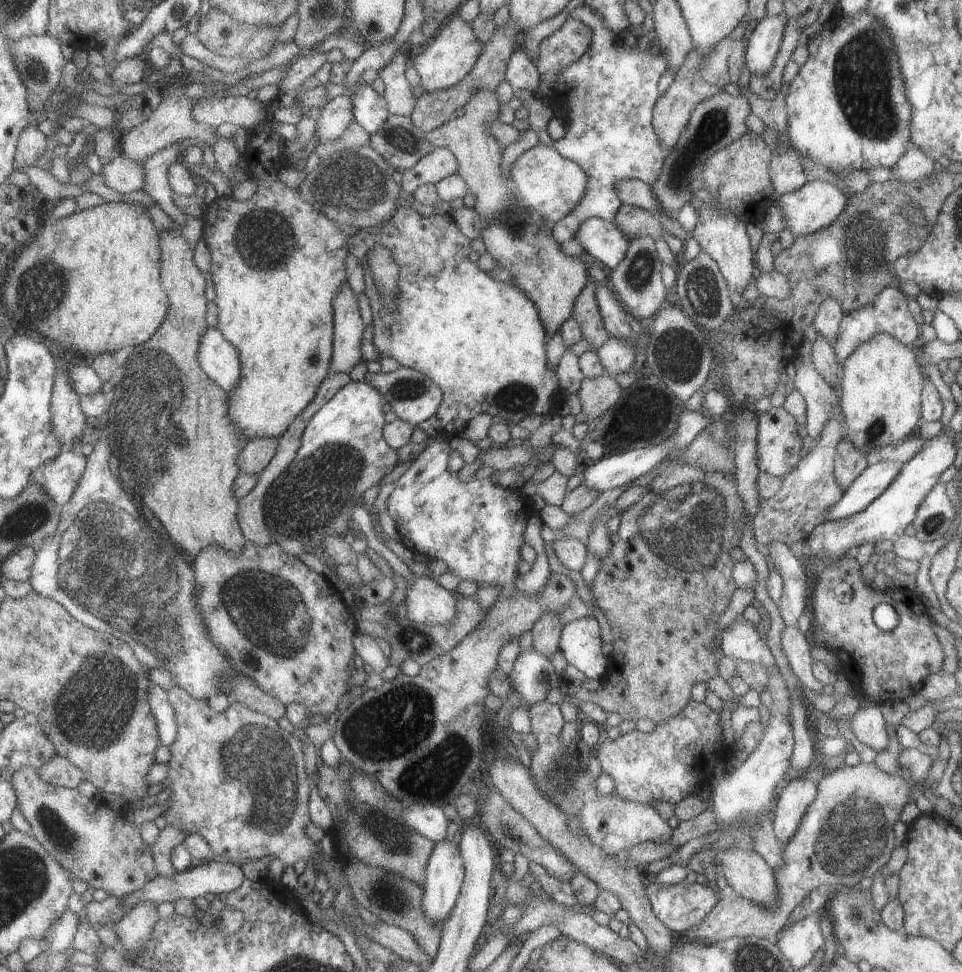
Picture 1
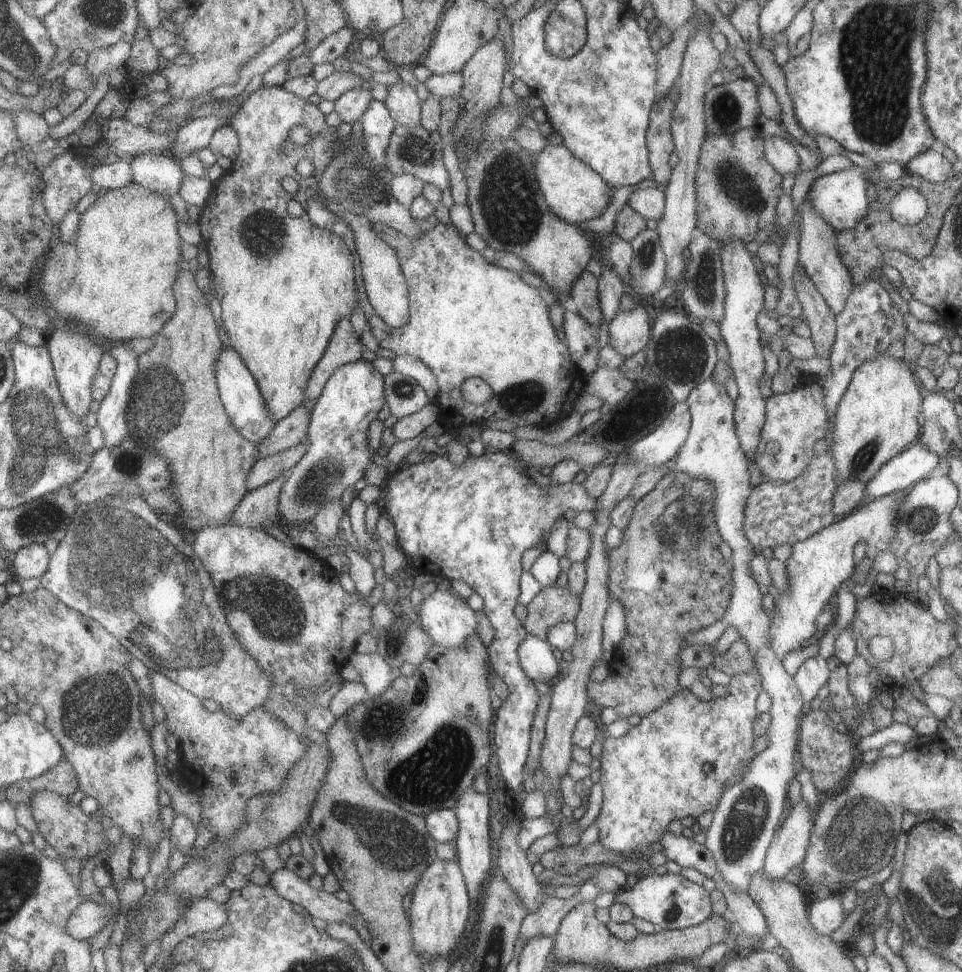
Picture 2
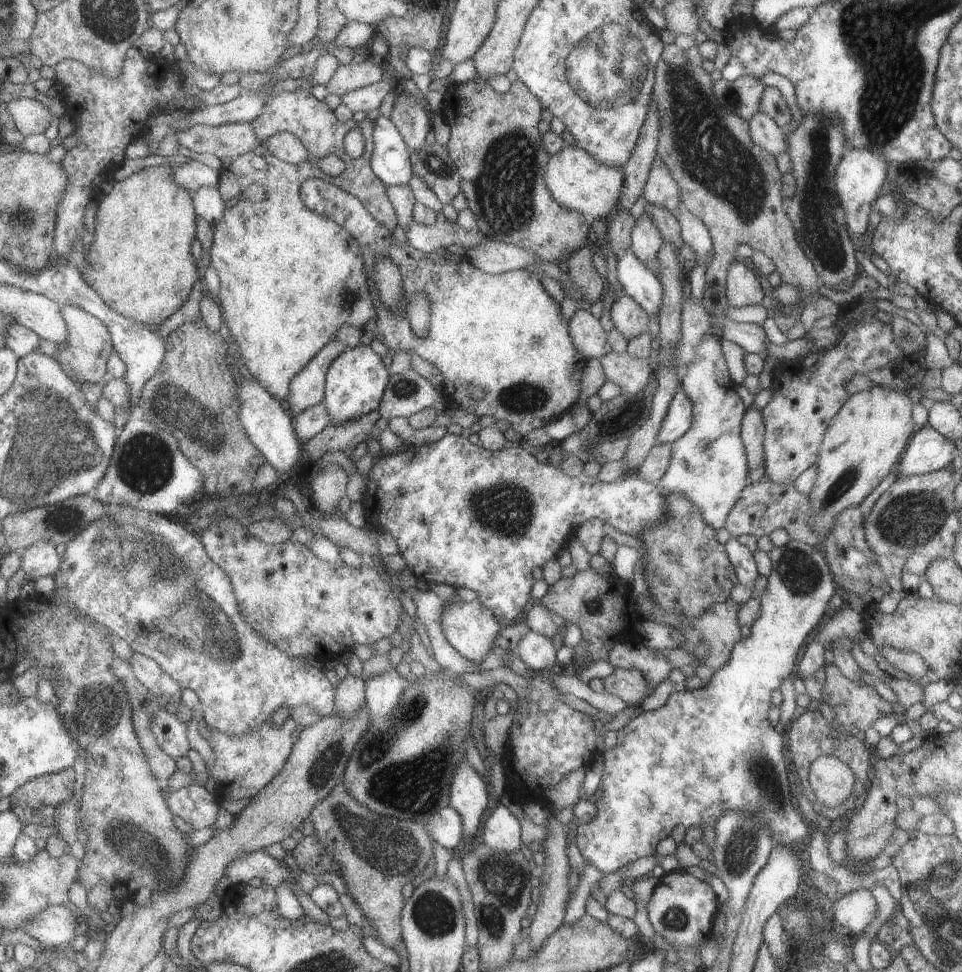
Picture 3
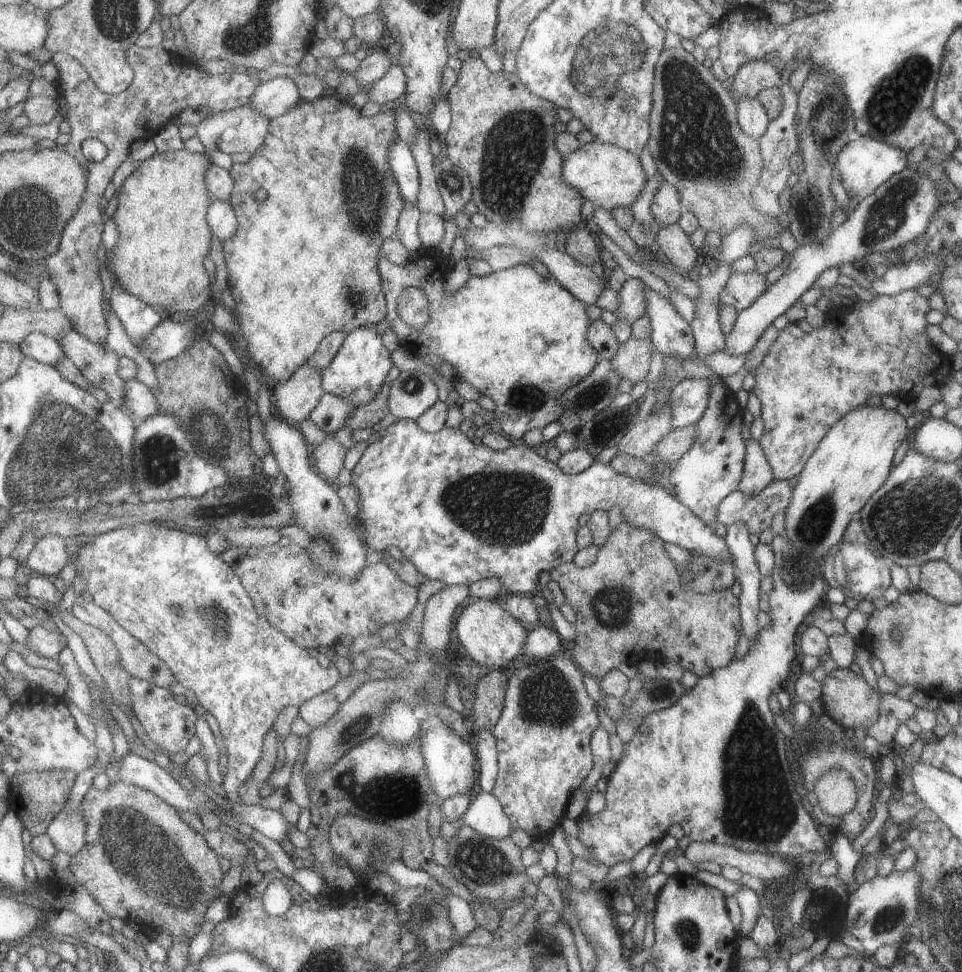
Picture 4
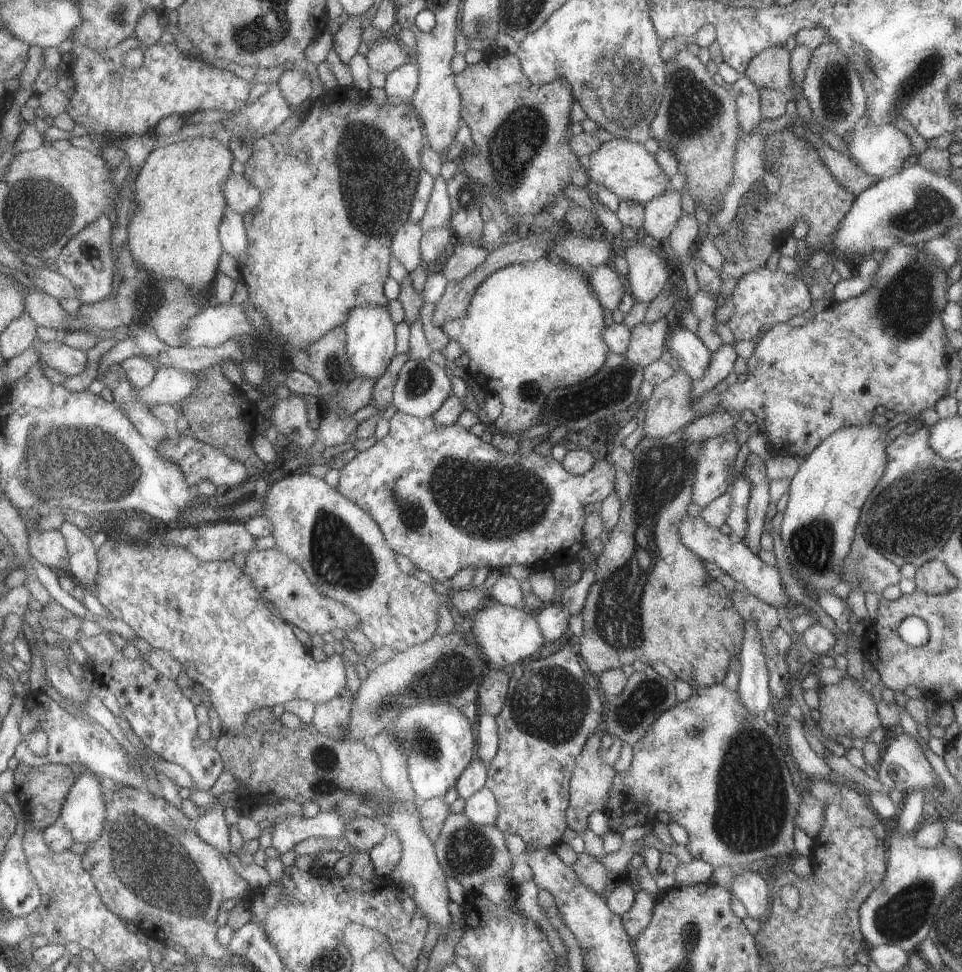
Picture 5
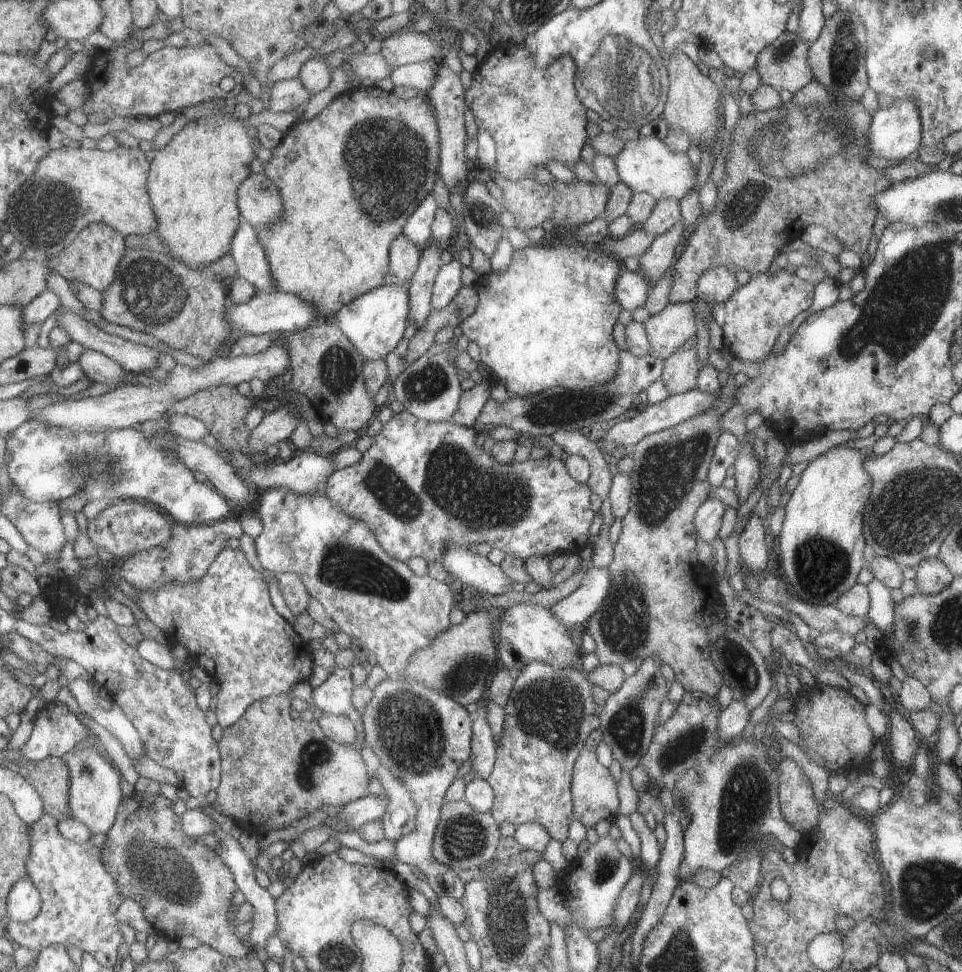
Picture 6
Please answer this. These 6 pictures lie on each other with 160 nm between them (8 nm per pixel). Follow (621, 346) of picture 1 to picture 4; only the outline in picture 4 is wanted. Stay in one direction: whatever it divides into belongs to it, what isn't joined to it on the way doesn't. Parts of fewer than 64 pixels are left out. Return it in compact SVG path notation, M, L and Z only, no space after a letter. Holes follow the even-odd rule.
M629 278L625 280L616 292L618 303L613 314L617 319L632 324L645 314L644 288L645 285L639 279Z

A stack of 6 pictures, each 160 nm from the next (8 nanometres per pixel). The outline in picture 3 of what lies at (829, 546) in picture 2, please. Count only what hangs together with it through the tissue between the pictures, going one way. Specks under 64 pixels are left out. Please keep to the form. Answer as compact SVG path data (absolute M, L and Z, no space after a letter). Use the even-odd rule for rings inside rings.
M790 540L781 547L773 547L768 552L769 558L773 568L769 574L766 587L761 592L760 596L760 612L759 616L753 621L750 626L750 635L746 638L739 639L731 649L729 660L718 668L709 682L700 689L676 688L665 699L663 705L659 708L643 711L636 718L630 719L627 724L616 731L615 745L611 746L606 752L602 753L604 756L604 763L602 775L600 776L599 788L597 787L597 794L599 794L596 801L593 803L596 806L596 815L589 822L577 824L576 826L576 845L585 862L588 861L593 867L598 869L602 874L616 871L618 868L637 860L637 858L645 858L655 853L655 846L660 840L667 838L673 830L673 826L684 826L685 828L691 826L698 826L700 829L713 826L716 818L724 810L742 808L752 813L757 813L758 818L762 823L767 823L772 834L772 839L777 845L785 845L795 849L803 849L805 842L808 840L809 825L807 820L800 814L793 794L789 792L787 784L787 772L785 771L785 760L783 760L783 753L786 752L784 734L778 733L777 728L769 724L766 714L768 708L771 706L769 702L769 694L772 690L779 688L781 679L785 678L791 668L793 662L797 658L797 652L803 644L803 640L807 638L807 634L815 628L818 624L823 622L823 614L828 608L827 602L834 593L839 592L842 588L842 582L839 577L834 577L830 566L828 565L825 554L820 547L811 547L801 541Z

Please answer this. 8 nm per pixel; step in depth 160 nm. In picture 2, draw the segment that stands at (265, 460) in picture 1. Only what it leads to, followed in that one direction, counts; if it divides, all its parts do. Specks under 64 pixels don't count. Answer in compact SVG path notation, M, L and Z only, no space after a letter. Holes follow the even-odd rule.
M302 404L297 406L287 418L277 423L275 430L259 445L261 457L269 458L273 454L285 452L301 443L301 440L305 440L309 430L309 413Z

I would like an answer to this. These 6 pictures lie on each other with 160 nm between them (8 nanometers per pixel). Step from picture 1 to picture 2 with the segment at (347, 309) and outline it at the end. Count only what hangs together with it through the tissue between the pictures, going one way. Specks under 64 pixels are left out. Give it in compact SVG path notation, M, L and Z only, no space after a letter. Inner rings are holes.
M341 318L337 322L331 341L328 343L328 349L325 350L324 354L321 354L321 359L317 365L313 366L312 374L305 384L304 400L316 402L324 390L325 382L333 374L333 370L339 368L341 364L357 362L357 360L362 359L363 348L360 338L354 334L348 318Z

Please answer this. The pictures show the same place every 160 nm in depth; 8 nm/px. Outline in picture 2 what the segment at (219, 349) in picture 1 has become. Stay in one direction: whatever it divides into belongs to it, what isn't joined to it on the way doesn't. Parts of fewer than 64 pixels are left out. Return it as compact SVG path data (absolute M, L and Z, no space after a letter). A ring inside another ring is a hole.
M231 345L225 346L217 360L217 381L219 382L221 399L225 404L228 416L232 419L240 434L250 442L260 445L277 426L277 418L269 410L269 404L259 388L259 384L249 370L247 364L241 359L239 352Z

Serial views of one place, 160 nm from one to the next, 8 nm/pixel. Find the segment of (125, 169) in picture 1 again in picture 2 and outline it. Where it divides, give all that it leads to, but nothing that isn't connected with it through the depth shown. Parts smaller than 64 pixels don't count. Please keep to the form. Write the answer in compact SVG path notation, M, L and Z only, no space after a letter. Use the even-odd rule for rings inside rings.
M151 152L135 157L131 162L132 168L132 182L147 188L147 190L153 190L153 192L159 192L161 196L165 198L172 197L175 194L180 194L181 186L183 186L183 180L187 174L181 169L179 160L175 160L172 155L164 152Z

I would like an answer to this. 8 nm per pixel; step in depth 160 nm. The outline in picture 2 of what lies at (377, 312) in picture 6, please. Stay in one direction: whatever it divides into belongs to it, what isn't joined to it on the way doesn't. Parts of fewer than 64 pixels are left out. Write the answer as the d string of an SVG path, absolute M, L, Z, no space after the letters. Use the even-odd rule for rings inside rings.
M360 359L341 364L325 382L324 390L309 413L309 430L305 436L306 454L288 472L280 492L277 524L284 530L309 526L317 510L323 504L340 498L343 490L357 482L363 476L365 468L371 464L371 460L373 461L373 450L367 446L367 426L376 420L378 412L385 404L383 377L373 368L371 362Z

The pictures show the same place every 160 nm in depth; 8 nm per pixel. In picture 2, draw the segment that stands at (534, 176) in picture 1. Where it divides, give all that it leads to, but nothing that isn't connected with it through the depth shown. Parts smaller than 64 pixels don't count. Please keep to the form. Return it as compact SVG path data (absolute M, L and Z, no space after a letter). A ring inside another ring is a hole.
M547 145L539 154L533 155L533 174L537 186L549 210L565 222L580 225L582 222L599 217L609 204L609 188L603 178L580 162L565 146Z

